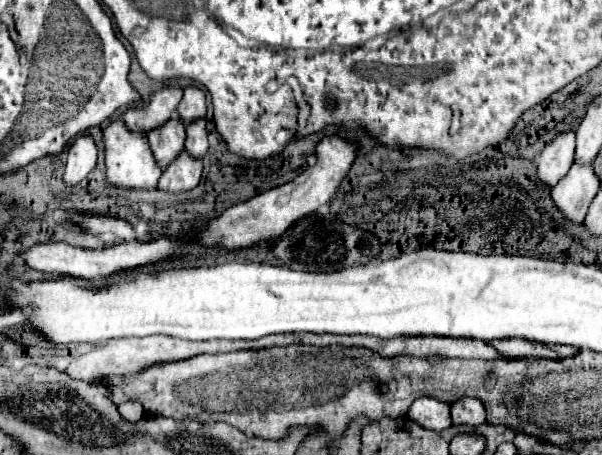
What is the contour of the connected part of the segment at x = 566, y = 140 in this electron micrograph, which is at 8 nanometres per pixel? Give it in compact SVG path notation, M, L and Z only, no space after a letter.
M575 132L557 134L537 156L539 180L547 186L555 186L559 178L571 168L575 154Z

